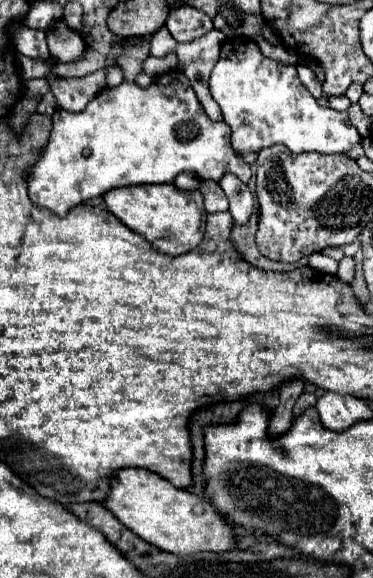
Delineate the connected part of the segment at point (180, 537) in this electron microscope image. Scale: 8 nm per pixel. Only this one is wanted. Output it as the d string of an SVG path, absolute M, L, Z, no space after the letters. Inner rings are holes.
M120 468L112 474L108 496L104 498L108 508L128 530L140 536L144 542L178 556L194 554L200 550L224 552L234 548L234 536L220 514L200 496L190 494L168 484L164 478L138 468Z

